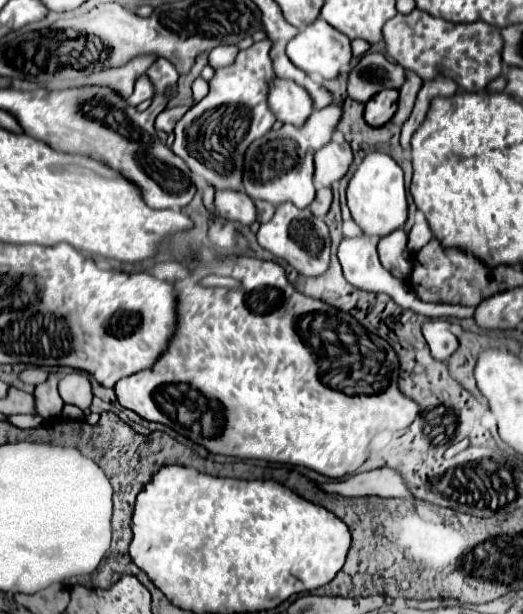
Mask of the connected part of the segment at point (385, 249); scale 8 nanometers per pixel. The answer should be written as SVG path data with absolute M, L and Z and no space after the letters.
M397 229L385 239L381 239L377 249L383 267L387 267L387 271L391 271L393 277L401 281L409 279L409 267L413 267L413 263L409 263L411 255L407 251L407 235L403 229Z

